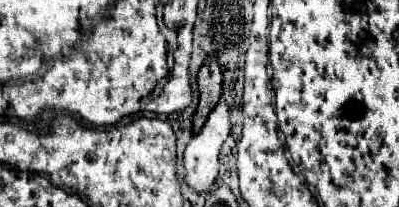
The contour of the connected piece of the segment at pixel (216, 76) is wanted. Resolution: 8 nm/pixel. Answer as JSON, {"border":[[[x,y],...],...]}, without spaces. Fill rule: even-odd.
{"border":[[[215,57],[207,59],[199,69],[199,93],[199,107],[193,115],[193,131],[203,127],[209,111],[215,107],[223,93],[223,69]]]}

